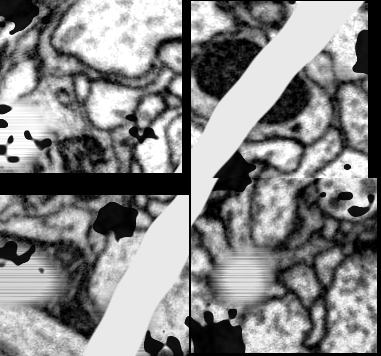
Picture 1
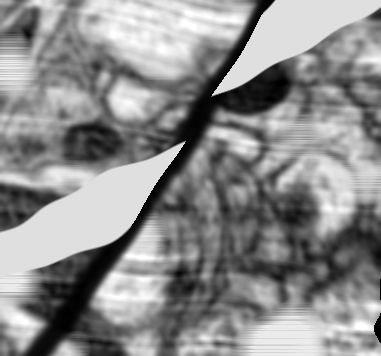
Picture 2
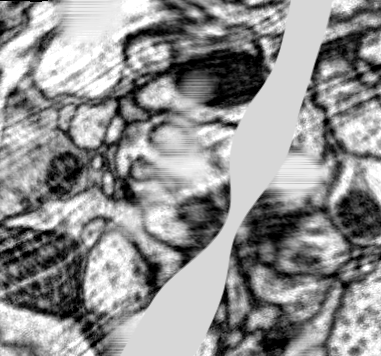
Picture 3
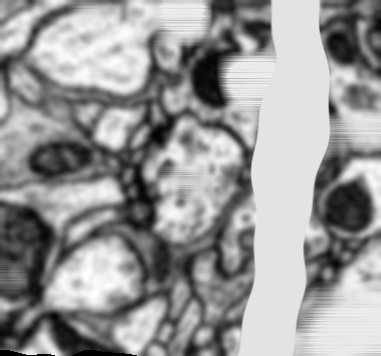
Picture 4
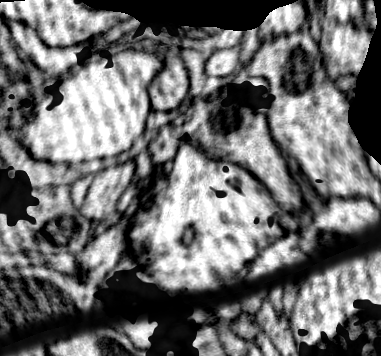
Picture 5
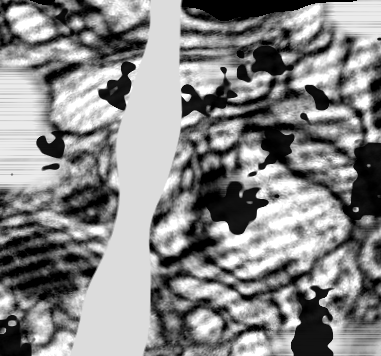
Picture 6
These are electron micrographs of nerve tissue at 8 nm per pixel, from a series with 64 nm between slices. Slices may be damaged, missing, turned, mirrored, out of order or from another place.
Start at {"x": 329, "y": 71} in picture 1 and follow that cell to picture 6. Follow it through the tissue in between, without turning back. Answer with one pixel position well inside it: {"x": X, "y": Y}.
{"x": 330, "y": 123}

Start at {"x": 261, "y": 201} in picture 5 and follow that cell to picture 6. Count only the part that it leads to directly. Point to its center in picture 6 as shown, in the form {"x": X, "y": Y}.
{"x": 283, "y": 224}

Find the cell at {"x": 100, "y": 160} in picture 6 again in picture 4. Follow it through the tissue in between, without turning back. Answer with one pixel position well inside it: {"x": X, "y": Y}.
{"x": 87, "y": 112}

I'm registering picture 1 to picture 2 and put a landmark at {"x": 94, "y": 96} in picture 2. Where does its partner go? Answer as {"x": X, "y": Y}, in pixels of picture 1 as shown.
{"x": 74, "y": 110}

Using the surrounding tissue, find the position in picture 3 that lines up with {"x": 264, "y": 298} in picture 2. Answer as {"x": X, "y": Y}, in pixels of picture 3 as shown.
{"x": 309, "y": 296}

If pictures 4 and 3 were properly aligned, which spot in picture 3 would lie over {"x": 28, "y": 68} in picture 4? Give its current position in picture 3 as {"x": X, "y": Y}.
{"x": 24, "y": 89}

